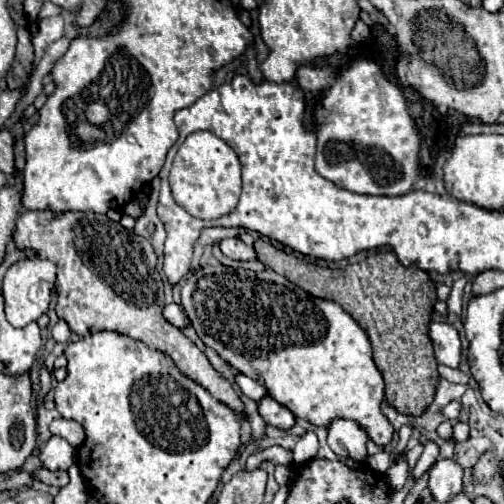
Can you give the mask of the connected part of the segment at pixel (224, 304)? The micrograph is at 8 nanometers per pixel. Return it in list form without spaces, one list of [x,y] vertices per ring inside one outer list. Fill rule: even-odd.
[[[217,264],[199,268],[187,278],[181,288],[181,306],[205,346],[215,350],[217,356],[237,372],[259,380],[259,384],[267,388],[269,396],[289,408],[297,418],[323,428],[329,428],[331,420],[337,418],[355,420],[355,424],[359,424],[377,446],[385,448],[391,442],[393,426],[381,412],[385,382],[373,362],[371,340],[337,302],[323,298],[315,300],[303,288],[273,270],[253,272]]]

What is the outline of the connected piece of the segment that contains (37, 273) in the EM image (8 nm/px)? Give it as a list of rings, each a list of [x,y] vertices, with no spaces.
[[[33,256],[25,260],[17,260],[3,278],[3,294],[5,294],[5,314],[7,320],[13,326],[25,326],[33,320],[39,320],[39,316],[47,310],[51,292],[55,288],[55,264],[51,260]]]

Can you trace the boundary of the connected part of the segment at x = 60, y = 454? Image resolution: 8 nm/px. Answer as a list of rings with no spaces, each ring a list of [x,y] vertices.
[[[51,436],[51,440],[47,440],[39,450],[39,460],[49,470],[67,470],[73,464],[71,460],[73,454],[75,454],[75,448],[67,444],[67,440],[59,436]]]

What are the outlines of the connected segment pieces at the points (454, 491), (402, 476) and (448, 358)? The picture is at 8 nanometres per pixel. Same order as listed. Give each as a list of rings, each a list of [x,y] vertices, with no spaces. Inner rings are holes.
[[[437,460],[431,468],[429,490],[435,500],[447,502],[461,492],[463,470],[455,460]]]
[[[401,452],[399,458],[395,460],[395,464],[385,472],[385,478],[387,478],[387,484],[391,484],[393,492],[397,492],[405,486],[407,478],[409,478],[409,466],[407,466],[405,452]]]
[[[431,322],[429,336],[435,346],[437,362],[449,368],[457,368],[461,362],[461,340],[457,330],[447,322]]]

